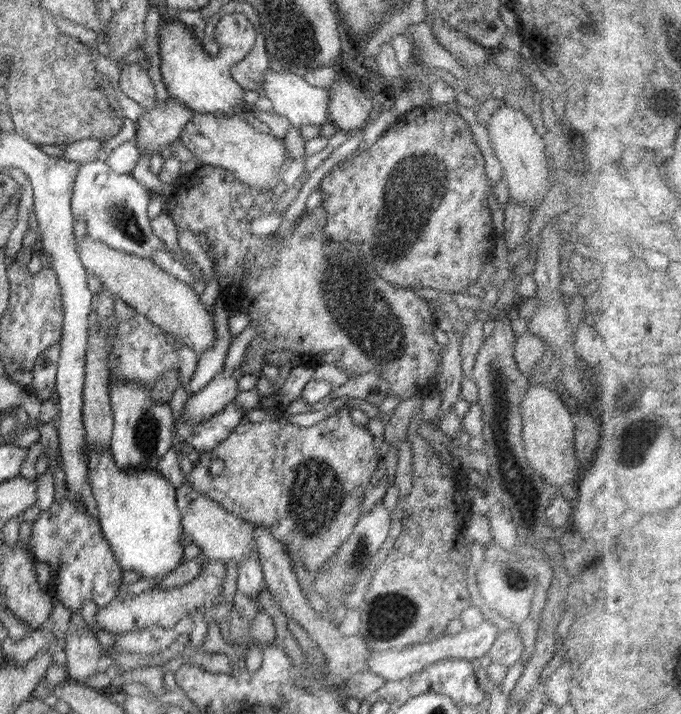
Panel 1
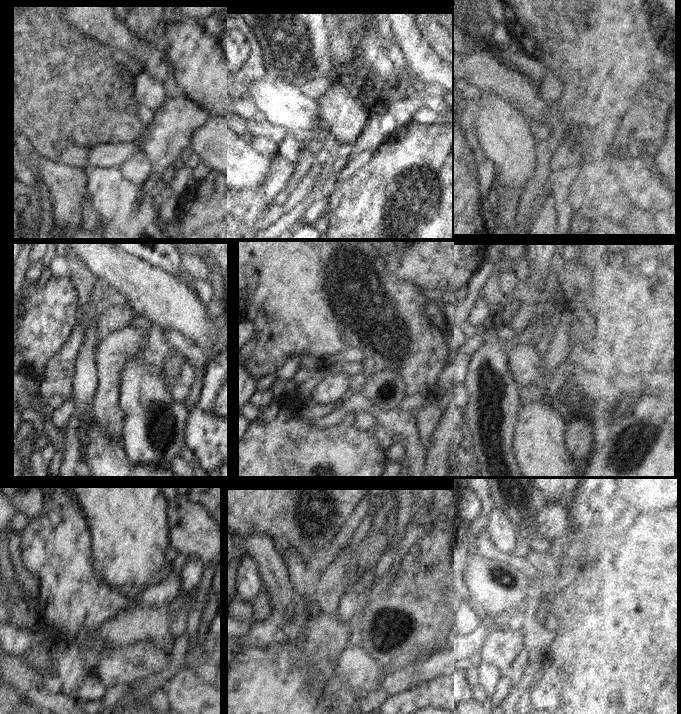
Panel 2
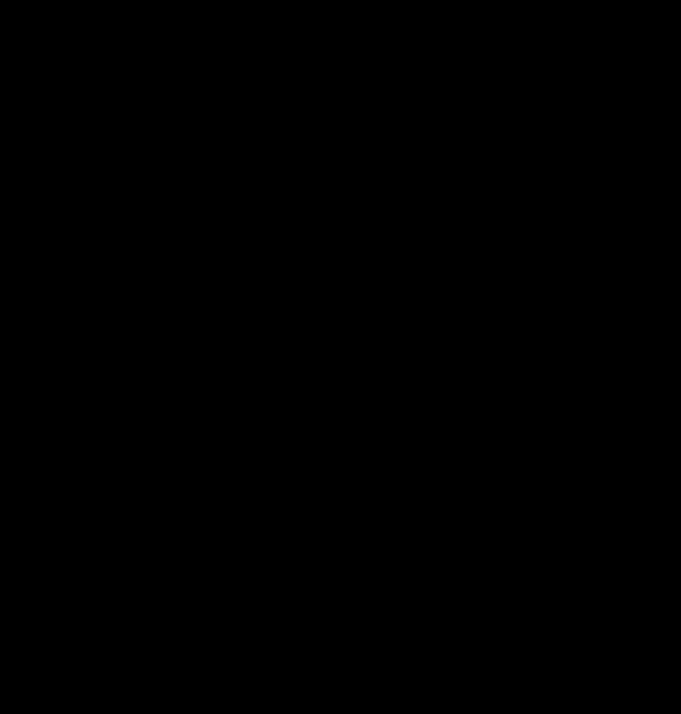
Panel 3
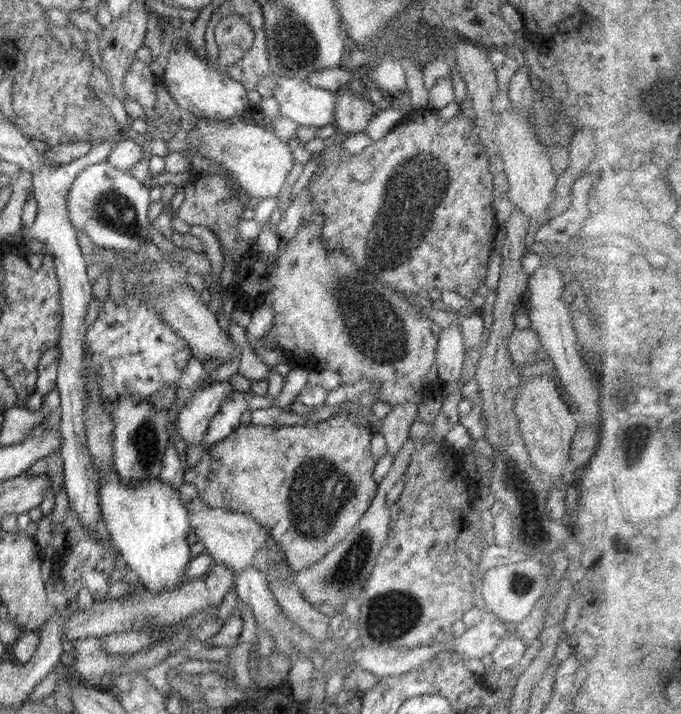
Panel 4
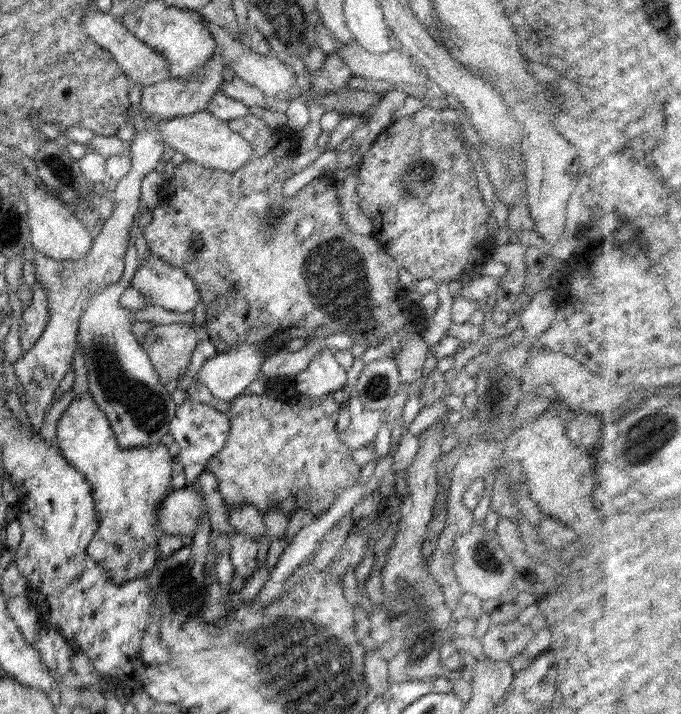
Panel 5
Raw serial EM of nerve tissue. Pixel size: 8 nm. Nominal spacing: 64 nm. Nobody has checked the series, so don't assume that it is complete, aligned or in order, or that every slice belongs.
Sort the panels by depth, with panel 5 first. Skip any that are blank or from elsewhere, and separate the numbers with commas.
5, 2, 1, 4

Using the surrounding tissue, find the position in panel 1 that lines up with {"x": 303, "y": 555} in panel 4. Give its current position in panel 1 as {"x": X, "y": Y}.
{"x": 303, "y": 555}

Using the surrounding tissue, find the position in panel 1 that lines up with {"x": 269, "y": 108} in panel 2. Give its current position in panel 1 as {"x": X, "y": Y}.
{"x": 271, "y": 94}

